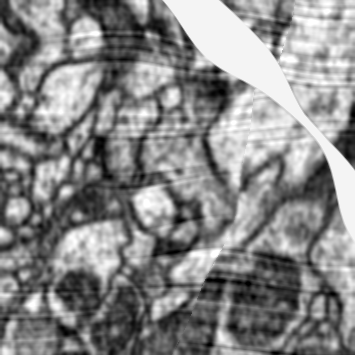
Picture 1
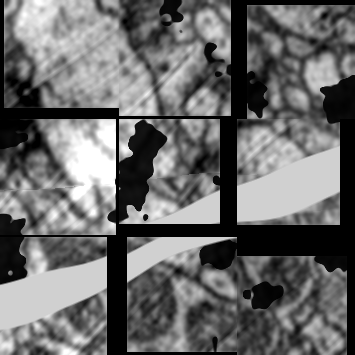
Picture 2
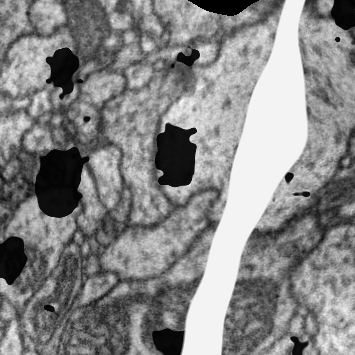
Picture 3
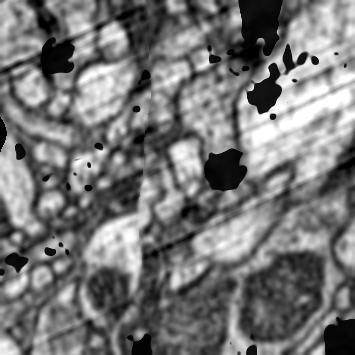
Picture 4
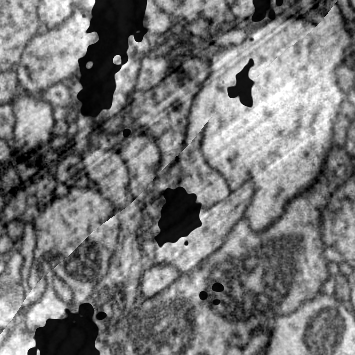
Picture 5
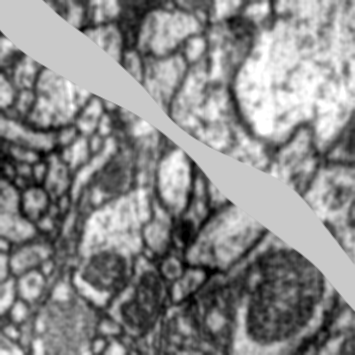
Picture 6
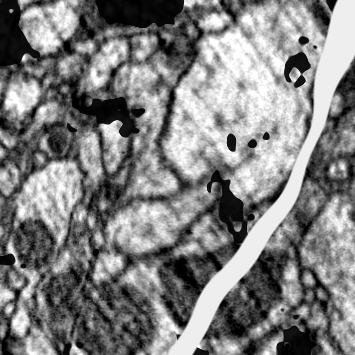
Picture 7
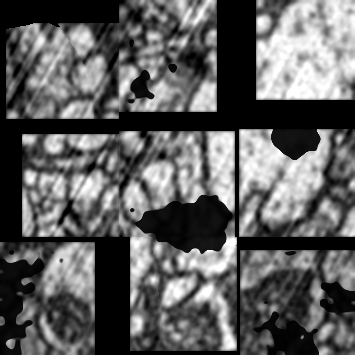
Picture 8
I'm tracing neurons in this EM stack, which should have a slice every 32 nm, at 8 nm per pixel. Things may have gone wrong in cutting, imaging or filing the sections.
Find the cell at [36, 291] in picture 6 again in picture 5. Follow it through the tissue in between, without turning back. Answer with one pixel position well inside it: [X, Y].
[2, 243]

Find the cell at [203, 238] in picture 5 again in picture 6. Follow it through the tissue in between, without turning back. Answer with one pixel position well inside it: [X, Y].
[224, 239]

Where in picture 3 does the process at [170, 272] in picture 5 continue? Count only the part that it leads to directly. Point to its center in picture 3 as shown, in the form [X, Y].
[100, 286]

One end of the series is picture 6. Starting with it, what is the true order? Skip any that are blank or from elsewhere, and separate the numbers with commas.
6, 1, 4, 3, 8, 7, 2, 5

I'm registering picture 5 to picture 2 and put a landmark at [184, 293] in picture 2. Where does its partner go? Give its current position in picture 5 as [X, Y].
[195, 282]

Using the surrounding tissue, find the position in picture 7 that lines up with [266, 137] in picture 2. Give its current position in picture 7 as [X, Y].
[53, 172]

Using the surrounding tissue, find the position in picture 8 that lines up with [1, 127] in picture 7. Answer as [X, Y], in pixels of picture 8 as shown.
[69, 217]

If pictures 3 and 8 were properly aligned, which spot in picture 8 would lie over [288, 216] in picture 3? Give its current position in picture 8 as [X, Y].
[303, 201]

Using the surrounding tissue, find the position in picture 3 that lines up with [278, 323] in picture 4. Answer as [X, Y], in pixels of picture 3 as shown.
[228, 348]

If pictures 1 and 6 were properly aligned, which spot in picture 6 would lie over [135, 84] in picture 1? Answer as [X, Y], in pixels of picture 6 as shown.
[157, 41]

